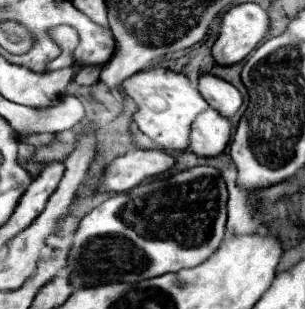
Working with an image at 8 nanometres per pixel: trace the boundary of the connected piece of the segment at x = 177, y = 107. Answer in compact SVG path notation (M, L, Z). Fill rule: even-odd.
M164 67L142 69L122 81L122 91L136 103L134 121L142 133L146 133L154 143L164 149L188 149L188 131L192 119L196 119L200 111L206 111L208 103L204 103L204 99L198 95L196 87L186 79L184 73L176 73Z

